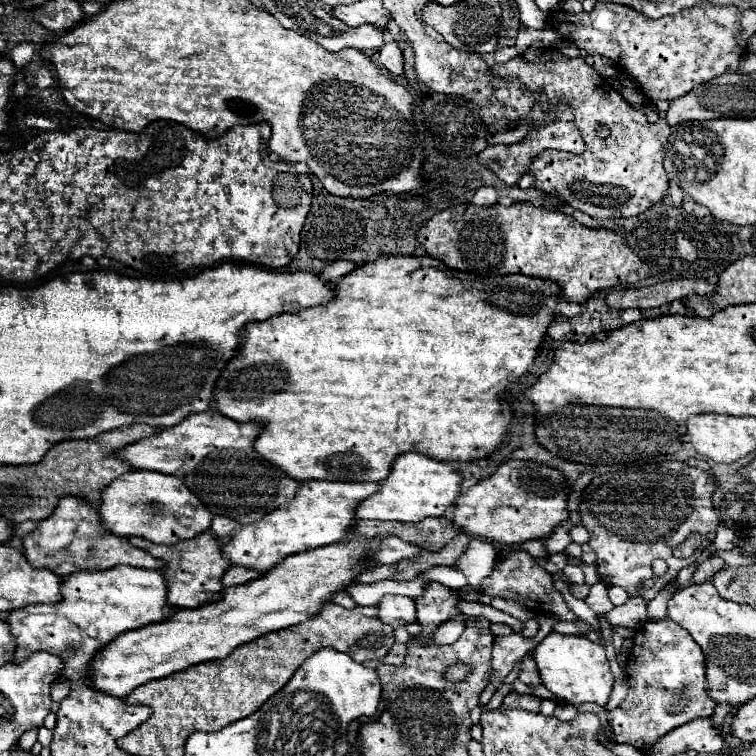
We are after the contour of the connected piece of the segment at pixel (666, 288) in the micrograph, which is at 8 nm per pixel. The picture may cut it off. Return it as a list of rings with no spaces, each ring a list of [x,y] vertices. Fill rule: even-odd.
[[[677,279],[669,283],[657,283],[641,289],[621,289],[607,295],[611,309],[651,309],[667,305],[675,299],[687,299],[689,295],[713,295],[715,285],[705,279]]]

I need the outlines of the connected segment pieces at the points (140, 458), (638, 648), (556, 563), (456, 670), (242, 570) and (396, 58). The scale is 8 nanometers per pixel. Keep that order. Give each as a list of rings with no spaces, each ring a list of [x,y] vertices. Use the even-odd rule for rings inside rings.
[[[219,411],[193,413],[171,429],[141,439],[117,455],[131,463],[137,469],[167,473],[183,479],[195,495],[207,505],[215,515],[225,515],[241,525],[255,523],[269,511],[275,511],[287,505],[301,485],[281,471],[279,467],[267,463],[253,447],[253,441],[259,437],[261,427],[257,423],[239,423],[229,417],[223,417]]]
[[[667,617],[661,621],[647,621],[635,631],[625,669],[631,683],[627,697],[617,709],[609,711],[611,737],[617,743],[629,743],[647,753],[669,731],[693,719],[711,717],[715,711],[715,701],[707,695],[705,657],[701,647],[687,631]]]
[[[557,553],[552,555],[552,560],[542,559],[542,558],[535,558],[535,561],[538,565],[541,565],[544,569],[549,571],[549,573],[553,574],[556,572],[561,572],[567,564],[578,565],[579,559],[568,559],[563,555],[563,553]]]
[[[457,663],[457,665],[453,665],[453,667],[449,667],[449,669],[445,671],[445,679],[457,683],[457,681],[467,679],[469,673],[471,673],[471,667],[467,667],[467,665],[463,665],[463,663]]]
[[[231,567],[225,575],[223,575],[223,585],[225,587],[233,587],[233,585],[243,585],[247,581],[257,579],[261,573],[255,569],[247,569],[247,567]]]
[[[395,41],[387,43],[379,51],[379,63],[393,75],[403,75],[403,55]]]

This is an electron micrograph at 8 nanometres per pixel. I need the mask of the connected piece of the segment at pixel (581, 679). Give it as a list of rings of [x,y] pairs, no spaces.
[[[549,633],[535,647],[533,659],[537,661],[537,669],[541,673],[543,685],[551,693],[567,699],[569,703],[597,703],[601,707],[607,705],[609,695],[613,691],[613,673],[609,669],[609,661],[605,657],[603,645],[577,635]]]

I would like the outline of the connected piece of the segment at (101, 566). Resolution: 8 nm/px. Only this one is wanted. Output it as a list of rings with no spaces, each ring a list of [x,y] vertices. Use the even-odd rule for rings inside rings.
[[[67,495],[59,501],[53,515],[45,521],[39,521],[37,529],[31,531],[25,539],[25,557],[37,569],[51,569],[59,577],[67,577],[77,571],[105,571],[115,565],[131,565],[143,569],[163,569],[161,559],[151,557],[147,551],[133,547],[125,537],[117,537],[101,525],[99,513],[95,507],[89,507],[81,497]]]

